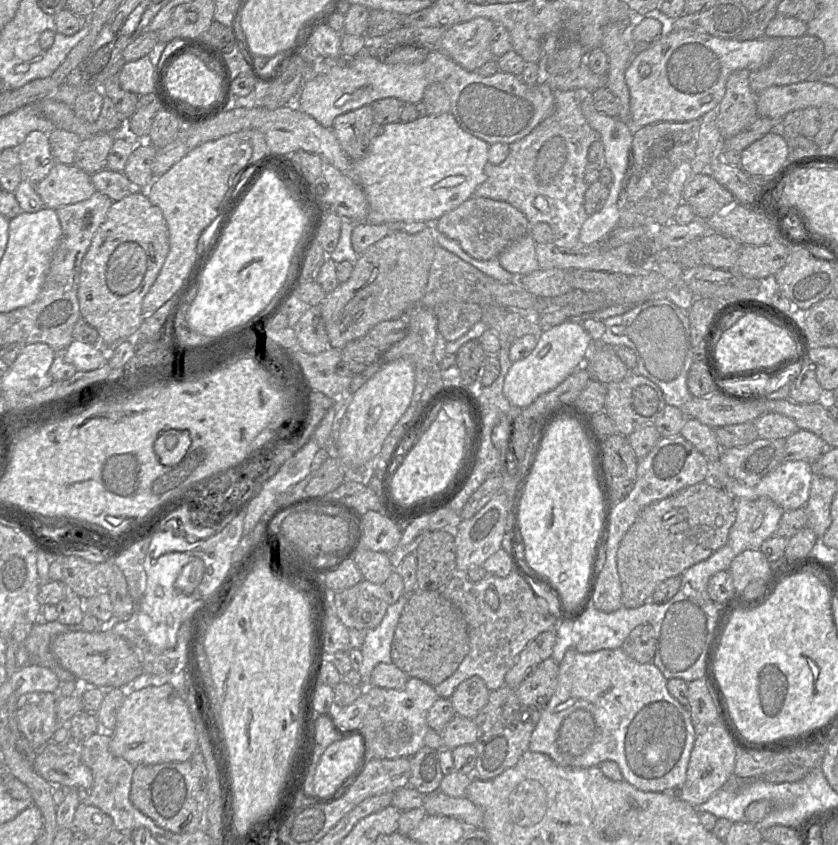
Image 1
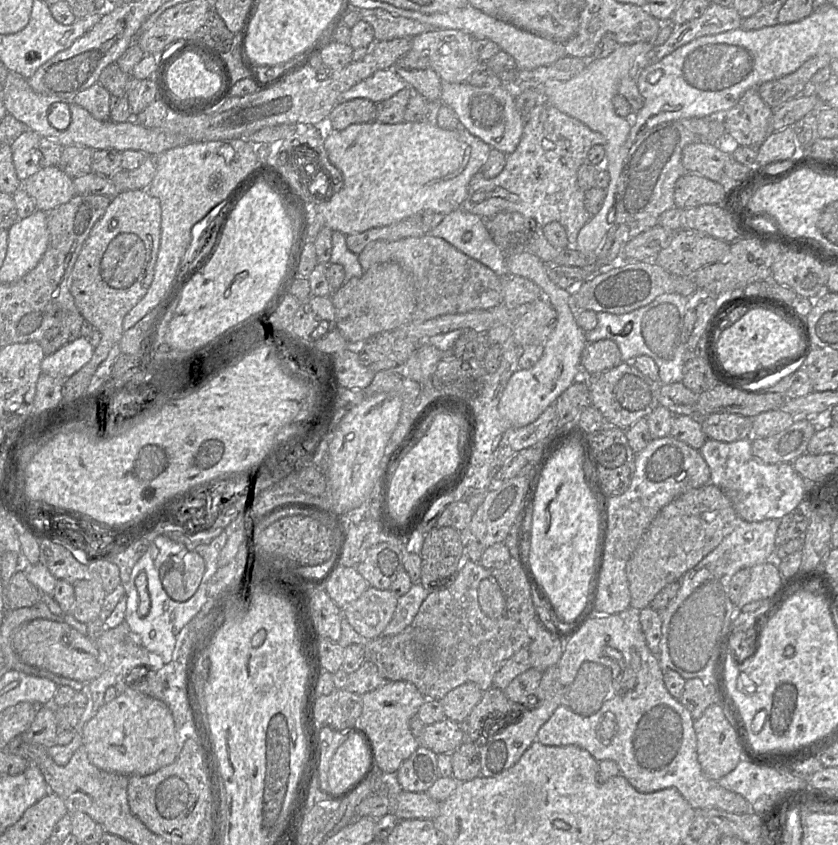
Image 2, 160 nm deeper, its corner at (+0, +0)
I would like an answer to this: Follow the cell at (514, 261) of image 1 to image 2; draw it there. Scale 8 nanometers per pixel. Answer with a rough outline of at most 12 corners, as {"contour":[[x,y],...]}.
{"contour":[[530,253],[509,272],[534,282],[558,314],[544,351],[509,379],[498,404],[508,427],[531,424],[582,376],[587,345],[571,292]]}

